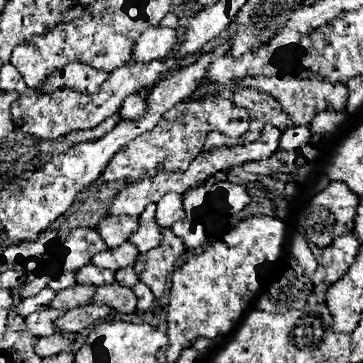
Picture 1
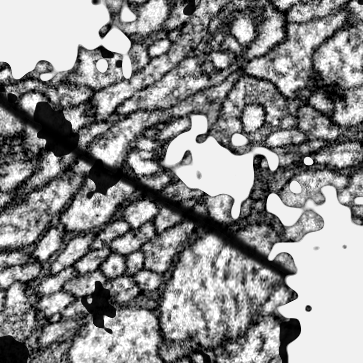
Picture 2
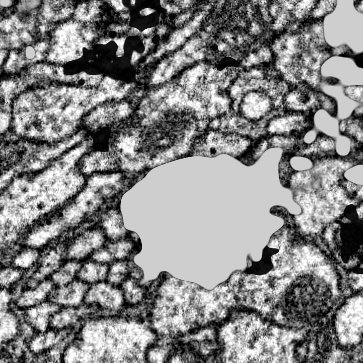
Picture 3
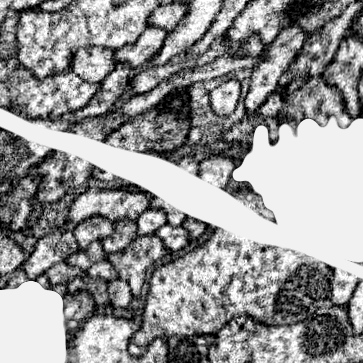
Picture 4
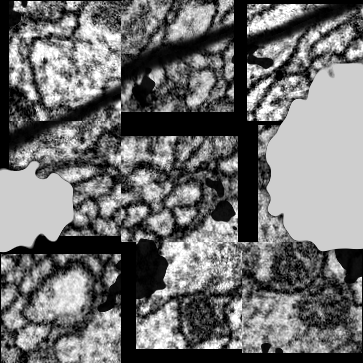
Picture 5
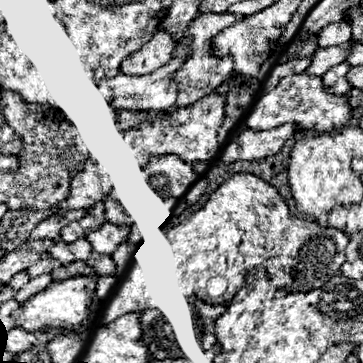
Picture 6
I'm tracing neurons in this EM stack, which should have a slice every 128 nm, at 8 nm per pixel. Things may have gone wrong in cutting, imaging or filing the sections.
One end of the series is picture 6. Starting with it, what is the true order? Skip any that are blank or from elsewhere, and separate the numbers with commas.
6, 5, 4, 1, 3, 2

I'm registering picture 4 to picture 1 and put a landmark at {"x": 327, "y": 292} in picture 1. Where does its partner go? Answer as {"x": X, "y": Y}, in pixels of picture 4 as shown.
{"x": 342, "y": 306}

